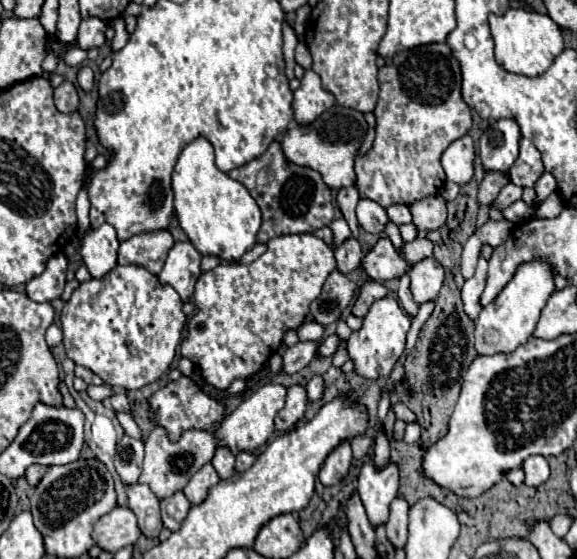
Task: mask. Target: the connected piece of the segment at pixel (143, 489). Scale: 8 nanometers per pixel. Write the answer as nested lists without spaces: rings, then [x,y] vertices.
[[[133,482],[125,486],[127,498],[129,498],[129,508],[135,512],[139,520],[139,528],[147,538],[157,538],[163,522],[159,514],[159,498],[151,492],[147,484]]]

